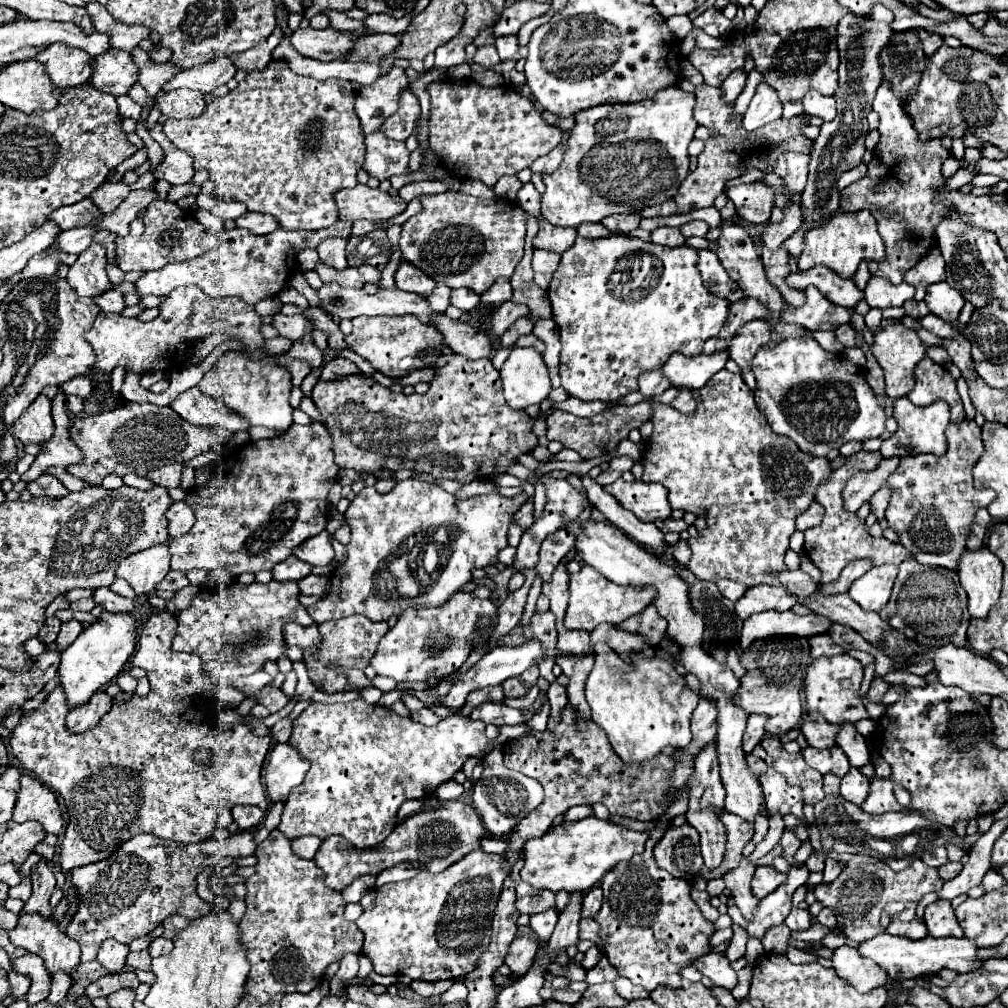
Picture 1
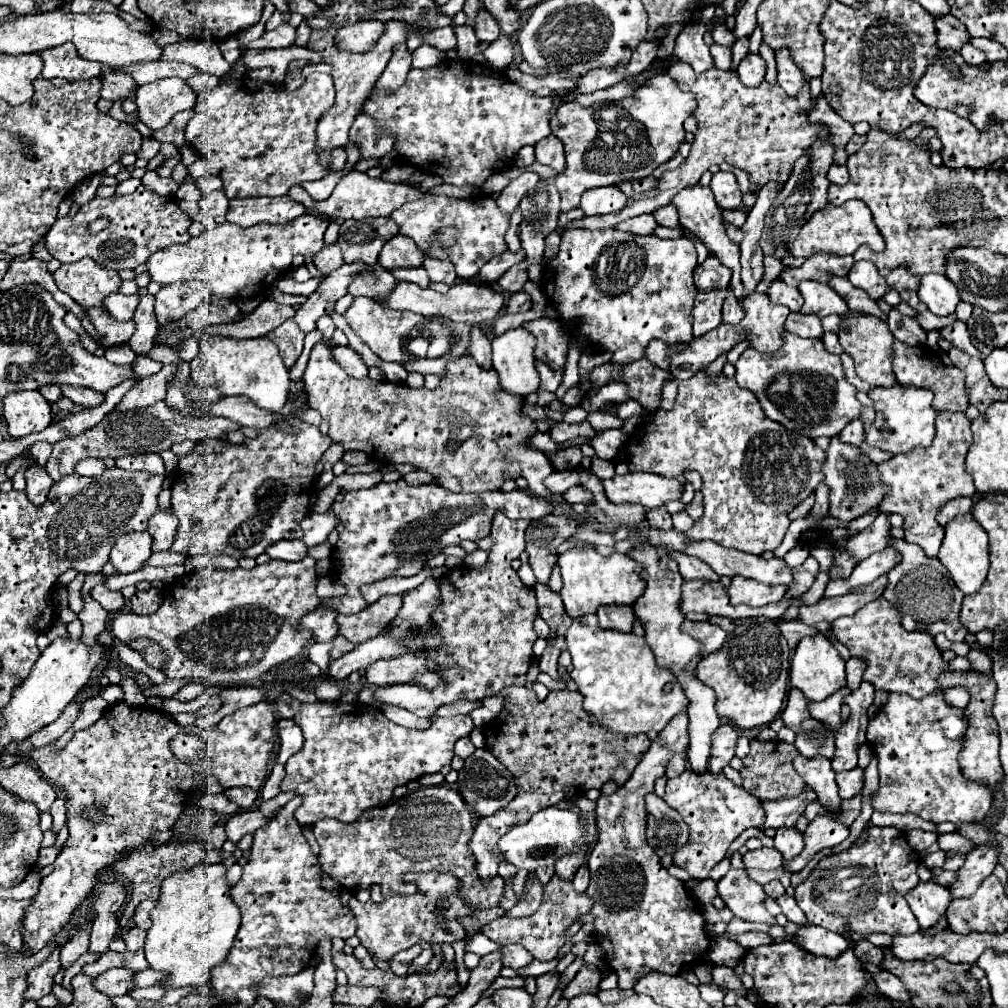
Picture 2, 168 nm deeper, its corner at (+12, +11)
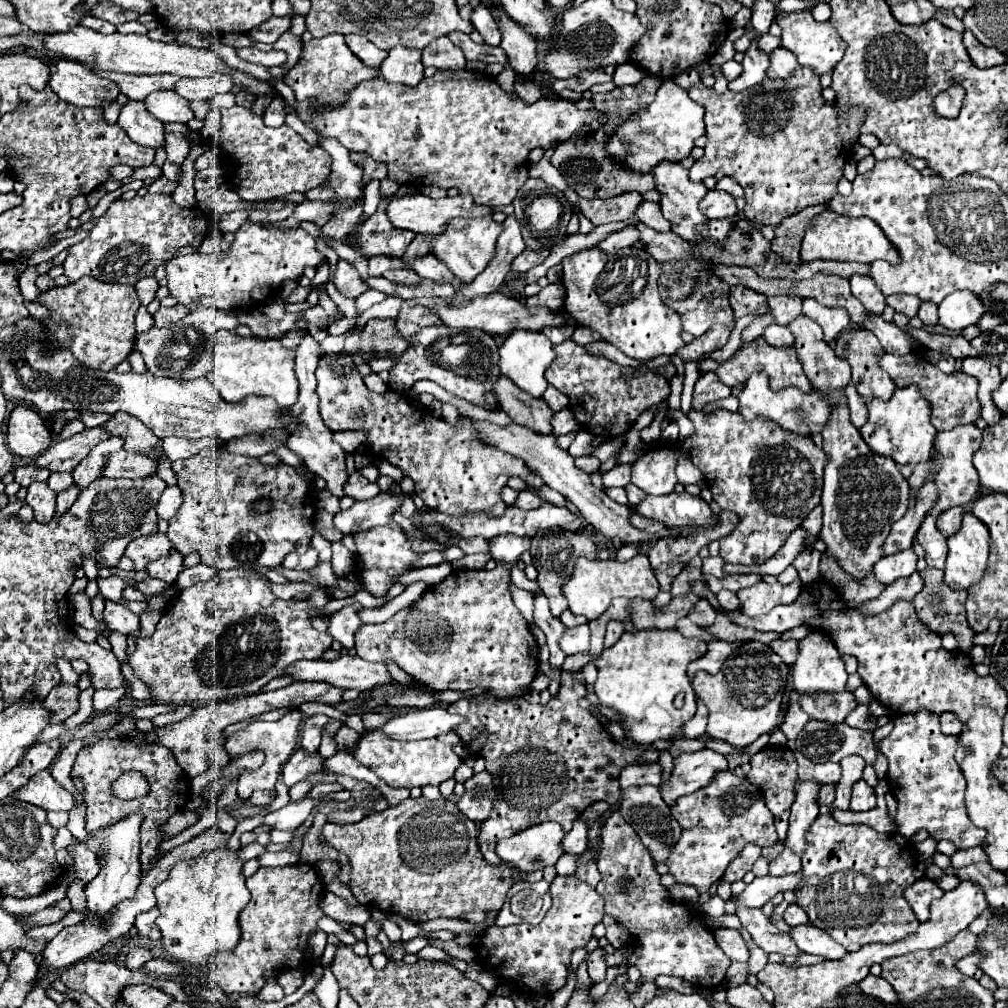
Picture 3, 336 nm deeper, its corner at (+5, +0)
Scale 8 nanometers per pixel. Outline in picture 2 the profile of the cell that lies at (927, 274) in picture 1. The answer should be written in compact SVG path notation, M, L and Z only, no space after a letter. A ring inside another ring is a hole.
M900 266L898 270L892 270L892 272L886 276L886 282L888 282L890 288L902 292L902 290L916 290L920 278L918 278L918 276L912 276L904 266Z

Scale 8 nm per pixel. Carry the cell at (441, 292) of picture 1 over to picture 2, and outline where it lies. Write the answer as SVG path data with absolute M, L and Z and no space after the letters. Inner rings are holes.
M422 266L420 268L394 268L390 272L400 282L414 282L414 284L418 284L422 288L426 288L430 284L430 278L428 278L428 274L426 274L426 270Z

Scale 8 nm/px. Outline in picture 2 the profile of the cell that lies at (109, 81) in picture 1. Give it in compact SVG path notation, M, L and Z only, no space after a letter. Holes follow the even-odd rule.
M104 68L102 84L104 84L102 98L110 100L110 102L118 102L118 100L124 102L138 90L134 78L130 78L128 74L122 74L122 72L112 72L112 68Z

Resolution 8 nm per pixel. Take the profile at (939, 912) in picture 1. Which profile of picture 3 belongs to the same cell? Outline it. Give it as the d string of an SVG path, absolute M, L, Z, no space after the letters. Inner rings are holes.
M919 879L917 883L911 885L911 889L905 891L905 899L909 901L909 905L913 907L917 919L921 923L929 921L929 911L931 911L931 903L935 899L941 899L943 891L939 889L939 885L931 879Z

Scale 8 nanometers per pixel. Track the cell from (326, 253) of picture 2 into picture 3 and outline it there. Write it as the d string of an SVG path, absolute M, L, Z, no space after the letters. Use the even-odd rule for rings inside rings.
M343 259L337 261L337 269L335 269L333 277L331 277L331 283L349 299L357 299L363 291L369 289L367 283L359 277L357 269L351 263L343 261Z

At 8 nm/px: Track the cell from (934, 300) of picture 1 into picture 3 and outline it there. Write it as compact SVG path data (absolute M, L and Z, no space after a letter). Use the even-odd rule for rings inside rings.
M955 291L939 303L939 325L959 331L975 325L985 313L981 301L971 291Z

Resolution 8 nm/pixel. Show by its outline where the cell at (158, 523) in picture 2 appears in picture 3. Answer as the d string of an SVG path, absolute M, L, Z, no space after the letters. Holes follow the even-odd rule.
M173 549L167 557L155 559L151 565L147 565L147 573L155 579L163 579L167 583L173 583L177 579L177 573L183 571L183 555Z

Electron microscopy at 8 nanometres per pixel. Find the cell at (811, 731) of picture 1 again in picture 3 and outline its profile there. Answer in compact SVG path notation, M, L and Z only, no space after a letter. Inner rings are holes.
M793 691L791 693L791 701L789 701L787 715L785 715L783 723L779 725L779 729L787 735L787 739L795 739L799 735L799 731L805 727L807 721L809 721L809 715L799 705L799 693Z

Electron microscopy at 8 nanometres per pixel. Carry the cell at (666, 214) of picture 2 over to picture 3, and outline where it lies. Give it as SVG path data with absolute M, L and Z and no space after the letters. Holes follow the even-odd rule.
M641 201L639 209L637 209L637 217L641 217L641 223L645 223L647 227L651 227L651 229L655 229L655 231L659 231L659 233L671 231L671 223L663 217L659 203Z

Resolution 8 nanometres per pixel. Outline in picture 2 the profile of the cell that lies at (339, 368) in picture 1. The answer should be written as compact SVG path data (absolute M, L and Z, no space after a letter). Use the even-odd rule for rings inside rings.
M334 348L334 358L338 364L352 376L352 378L366 378L368 366L362 362L362 358L352 348Z

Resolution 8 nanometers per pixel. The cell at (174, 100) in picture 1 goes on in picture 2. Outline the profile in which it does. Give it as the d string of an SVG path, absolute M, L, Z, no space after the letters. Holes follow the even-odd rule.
M164 78L138 88L136 106L140 120L152 128L164 128L176 112L196 106L196 96L182 78Z

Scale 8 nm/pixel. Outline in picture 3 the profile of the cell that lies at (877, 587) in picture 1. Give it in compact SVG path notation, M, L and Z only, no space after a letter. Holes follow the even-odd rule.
M907 549L905 553L897 553L897 557L883 557L881 561L875 563L873 575L879 583L889 585L899 577L909 577L915 571L917 555L913 549Z

